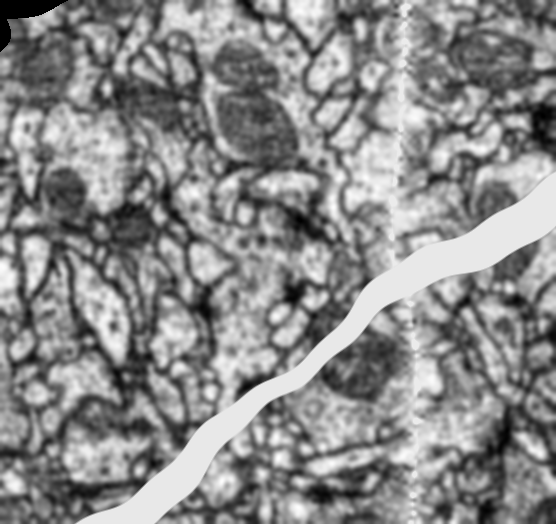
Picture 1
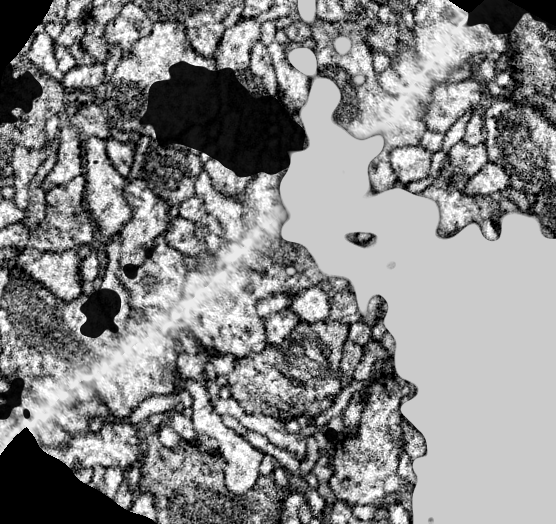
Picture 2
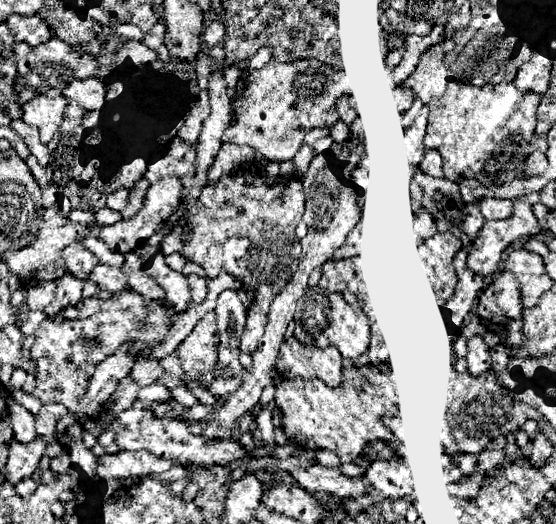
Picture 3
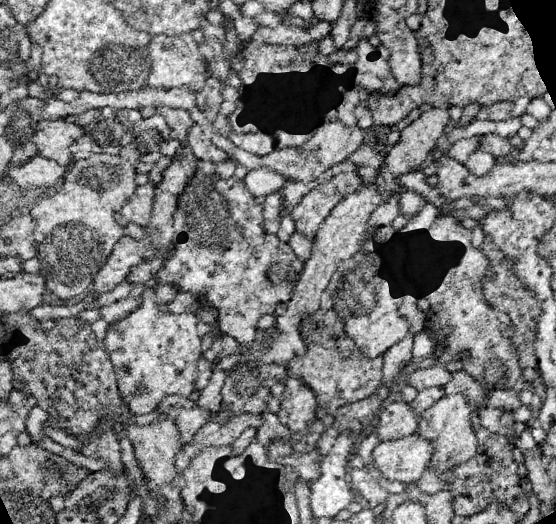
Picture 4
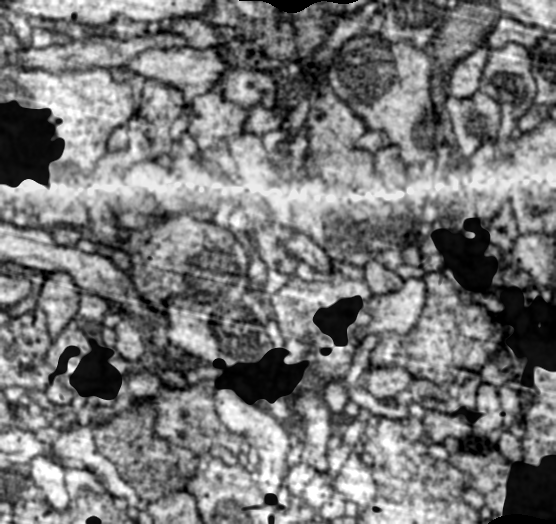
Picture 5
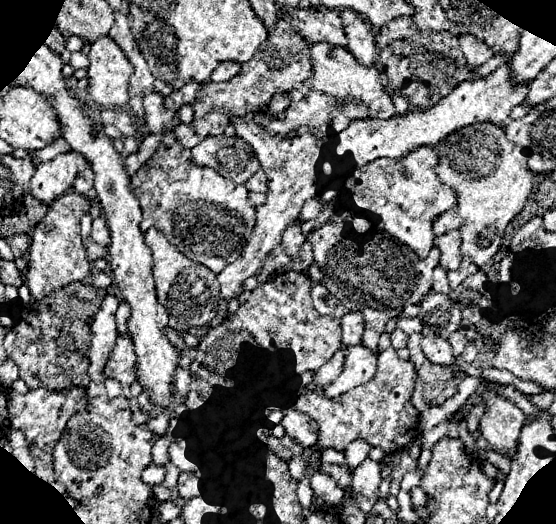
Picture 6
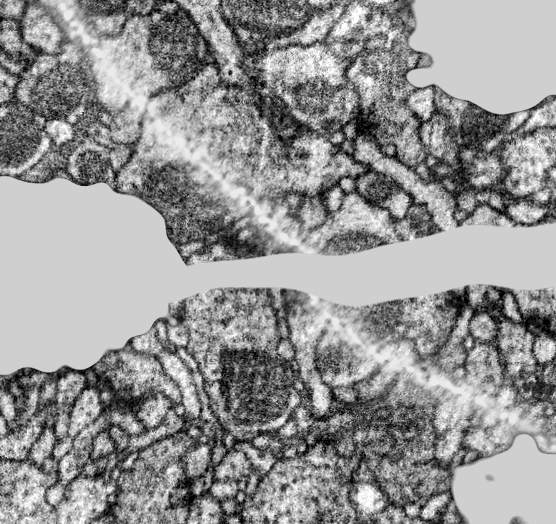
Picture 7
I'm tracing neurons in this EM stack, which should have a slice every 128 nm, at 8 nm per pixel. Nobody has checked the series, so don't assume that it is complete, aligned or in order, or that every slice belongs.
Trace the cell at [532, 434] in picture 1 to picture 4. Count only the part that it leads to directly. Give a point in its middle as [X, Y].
[327, 8]

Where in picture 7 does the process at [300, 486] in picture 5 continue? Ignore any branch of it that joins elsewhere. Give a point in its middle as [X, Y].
[235, 465]

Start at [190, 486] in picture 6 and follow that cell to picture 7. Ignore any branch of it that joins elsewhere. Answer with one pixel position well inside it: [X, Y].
[219, 490]

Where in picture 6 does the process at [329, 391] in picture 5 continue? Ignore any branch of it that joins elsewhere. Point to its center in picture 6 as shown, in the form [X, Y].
[379, 412]

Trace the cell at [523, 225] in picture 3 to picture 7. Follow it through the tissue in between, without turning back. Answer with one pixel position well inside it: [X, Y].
[527, 158]

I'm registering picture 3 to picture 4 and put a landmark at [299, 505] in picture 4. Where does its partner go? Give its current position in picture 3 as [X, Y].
[513, 175]

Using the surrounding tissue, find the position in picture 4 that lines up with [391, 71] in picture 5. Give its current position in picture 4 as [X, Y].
[52, 233]

